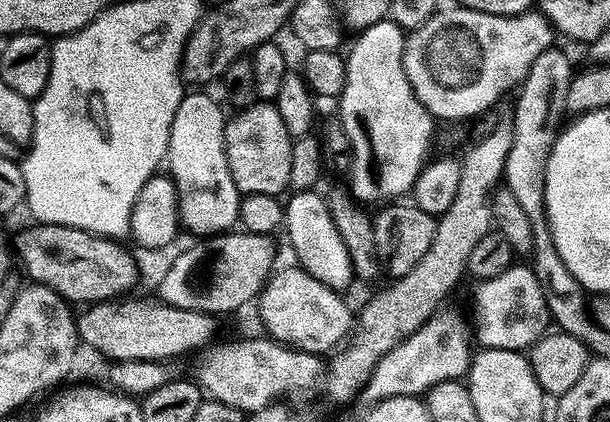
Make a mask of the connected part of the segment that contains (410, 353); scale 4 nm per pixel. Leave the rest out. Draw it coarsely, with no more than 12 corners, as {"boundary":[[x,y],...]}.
{"boundary":[[444,307],[381,357],[362,392],[427,393],[467,373],[468,324]]}

